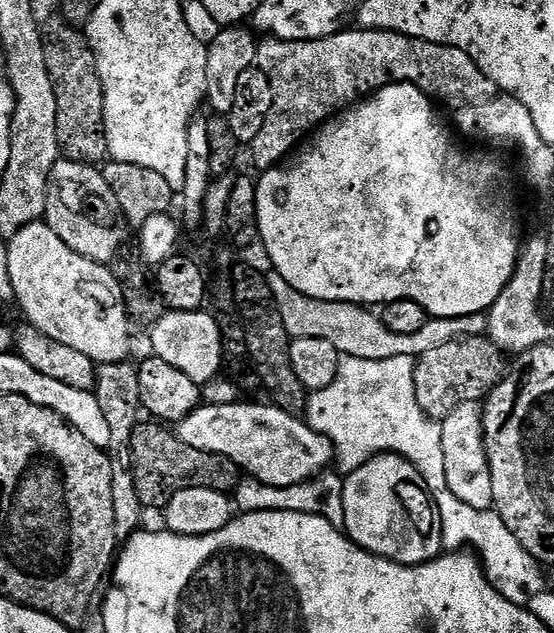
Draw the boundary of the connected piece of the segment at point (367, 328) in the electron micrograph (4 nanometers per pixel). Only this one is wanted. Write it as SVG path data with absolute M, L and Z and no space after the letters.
M274 273L268 274L267 280L269 289L273 289L277 309L281 309L281 321L292 339L317 337L320 341L329 341L329 345L333 345L333 349L337 349L340 356L349 359L385 361L406 355L418 357L424 355L429 349L437 349L437 345L445 345L454 339L466 339L469 335L483 335L487 329L487 316L480 313L452 319L431 317L421 329L421 333L412 335L393 333L389 329L385 329L382 318L376 312L374 315L371 312L374 310L368 309L366 306L309 297L305 293L293 289L293 285L289 285L289 281L285 281L285 277Z

